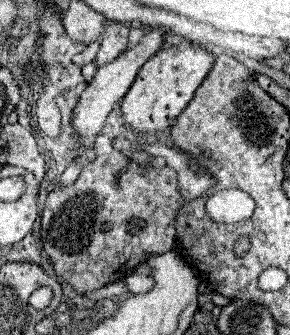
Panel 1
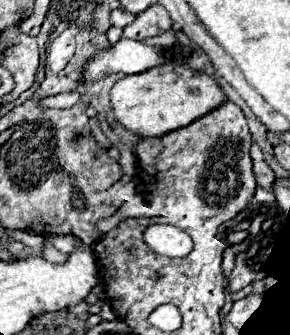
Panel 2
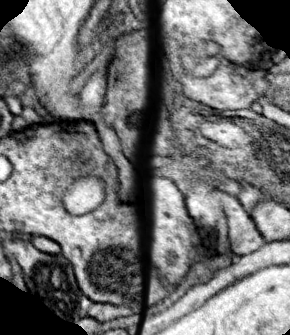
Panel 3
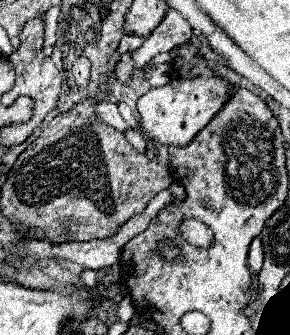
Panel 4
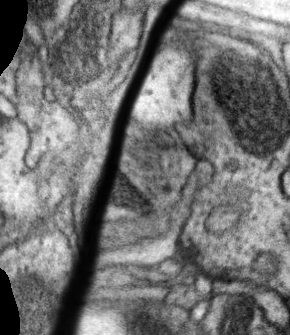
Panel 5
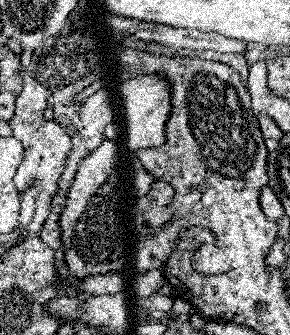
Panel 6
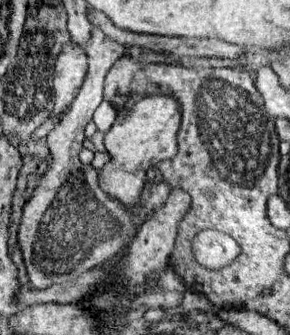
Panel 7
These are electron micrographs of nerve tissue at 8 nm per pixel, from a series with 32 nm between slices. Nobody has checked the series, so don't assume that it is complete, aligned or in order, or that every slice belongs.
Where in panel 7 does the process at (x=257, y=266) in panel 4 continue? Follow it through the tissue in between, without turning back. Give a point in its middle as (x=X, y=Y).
(x=279, y=215)

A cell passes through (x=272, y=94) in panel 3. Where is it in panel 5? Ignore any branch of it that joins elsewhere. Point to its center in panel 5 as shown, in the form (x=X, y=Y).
(x=54, y=131)

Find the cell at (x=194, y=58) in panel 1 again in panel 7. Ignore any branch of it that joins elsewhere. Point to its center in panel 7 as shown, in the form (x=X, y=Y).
(x=145, y=136)

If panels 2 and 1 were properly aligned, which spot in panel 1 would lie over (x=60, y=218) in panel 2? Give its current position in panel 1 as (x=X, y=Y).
(x=129, y=250)

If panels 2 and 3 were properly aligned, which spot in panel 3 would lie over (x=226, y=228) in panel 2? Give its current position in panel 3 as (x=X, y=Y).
(x=67, y=267)

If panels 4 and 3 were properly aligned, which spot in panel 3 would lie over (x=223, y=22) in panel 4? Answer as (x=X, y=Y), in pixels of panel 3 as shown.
(x=238, y=287)

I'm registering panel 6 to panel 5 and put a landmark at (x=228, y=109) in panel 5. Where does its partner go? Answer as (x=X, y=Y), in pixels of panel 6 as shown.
(x=200, y=133)

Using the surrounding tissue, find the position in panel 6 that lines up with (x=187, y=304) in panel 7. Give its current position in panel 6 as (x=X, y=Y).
(x=177, y=309)

